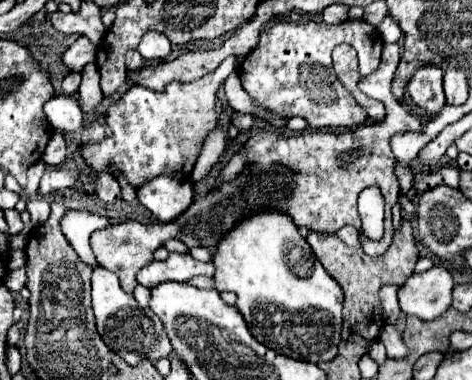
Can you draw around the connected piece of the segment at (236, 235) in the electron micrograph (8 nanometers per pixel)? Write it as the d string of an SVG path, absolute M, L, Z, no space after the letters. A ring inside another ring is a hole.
M263 212L259 216L251 216L251 220L243 220L223 244L217 246L213 254L215 264L215 290L233 290L237 294L237 308L247 320L251 334L265 346L275 352L305 360L305 362L331 362L337 356L337 344L341 342L341 326L343 326L343 290L341 286L327 274L323 264L311 252L311 246L299 236L297 226L287 220L287 216L277 212Z

